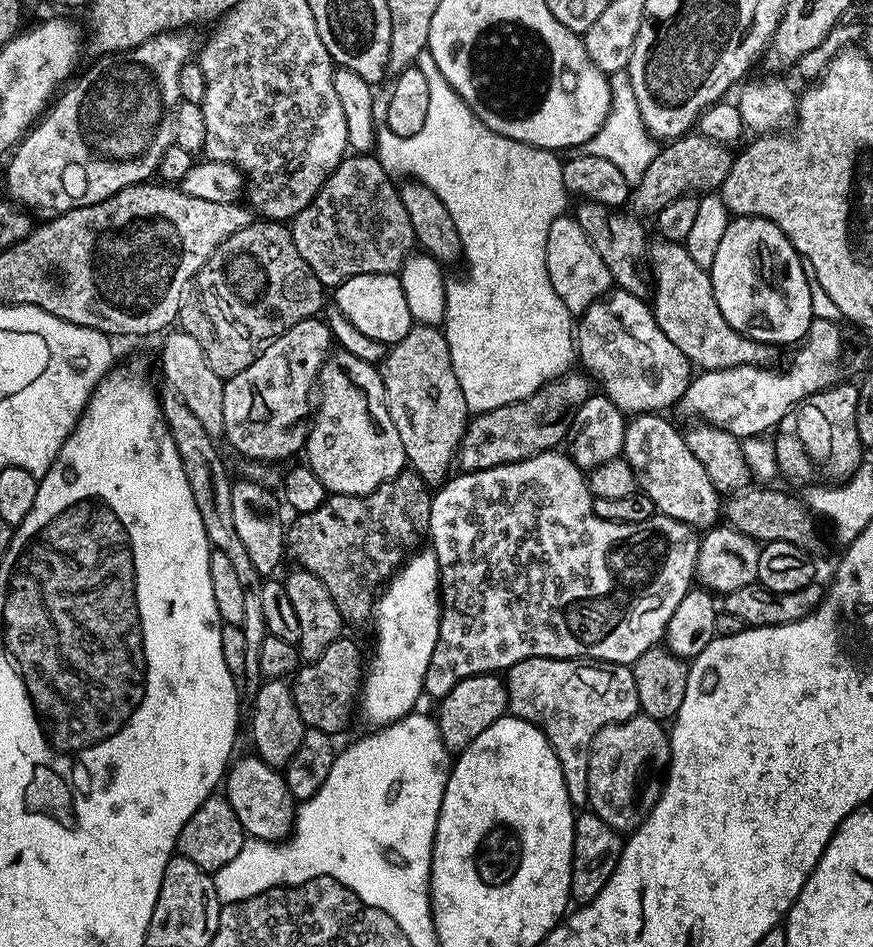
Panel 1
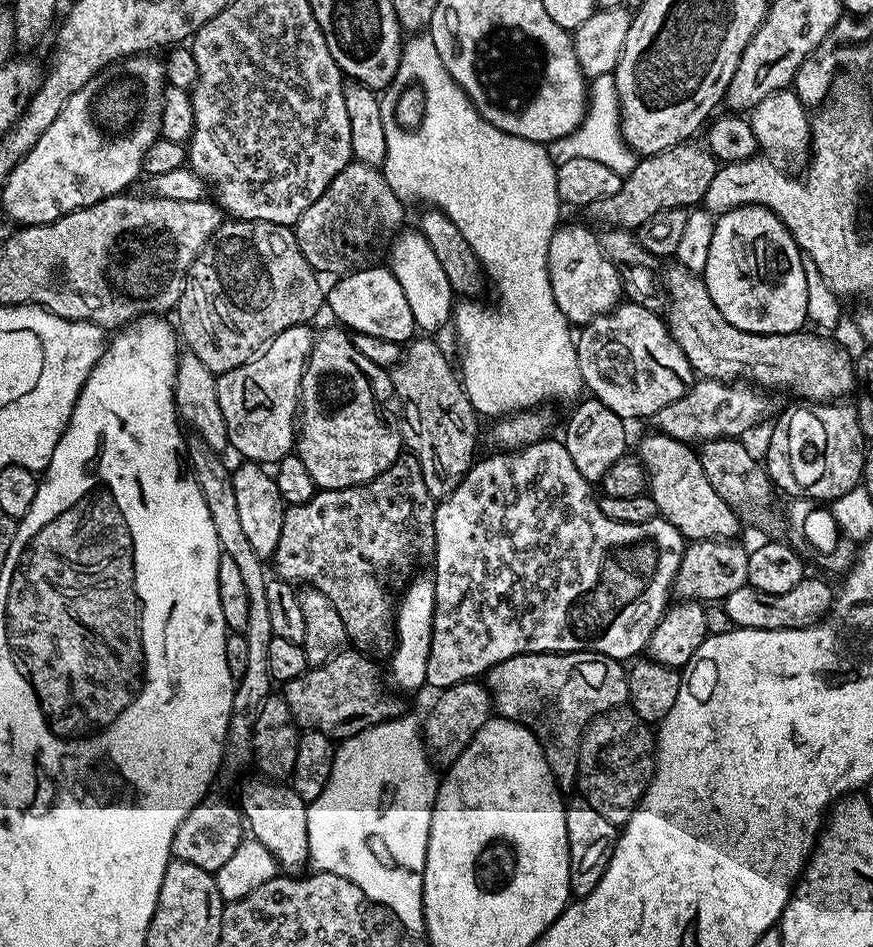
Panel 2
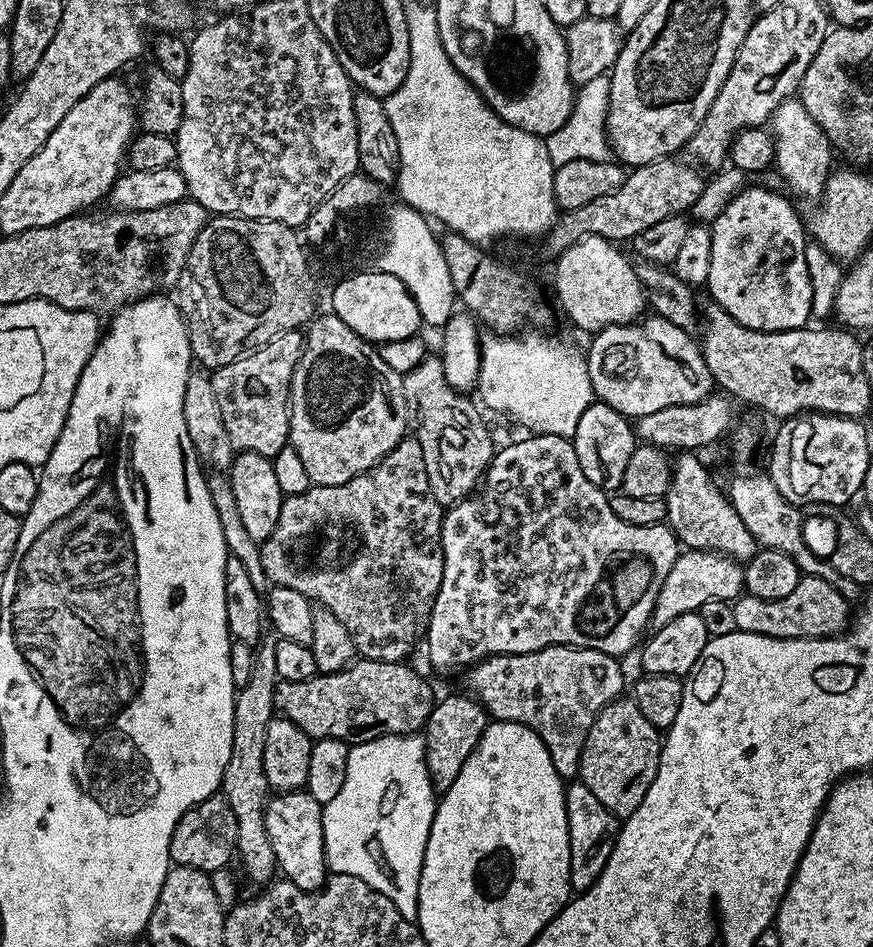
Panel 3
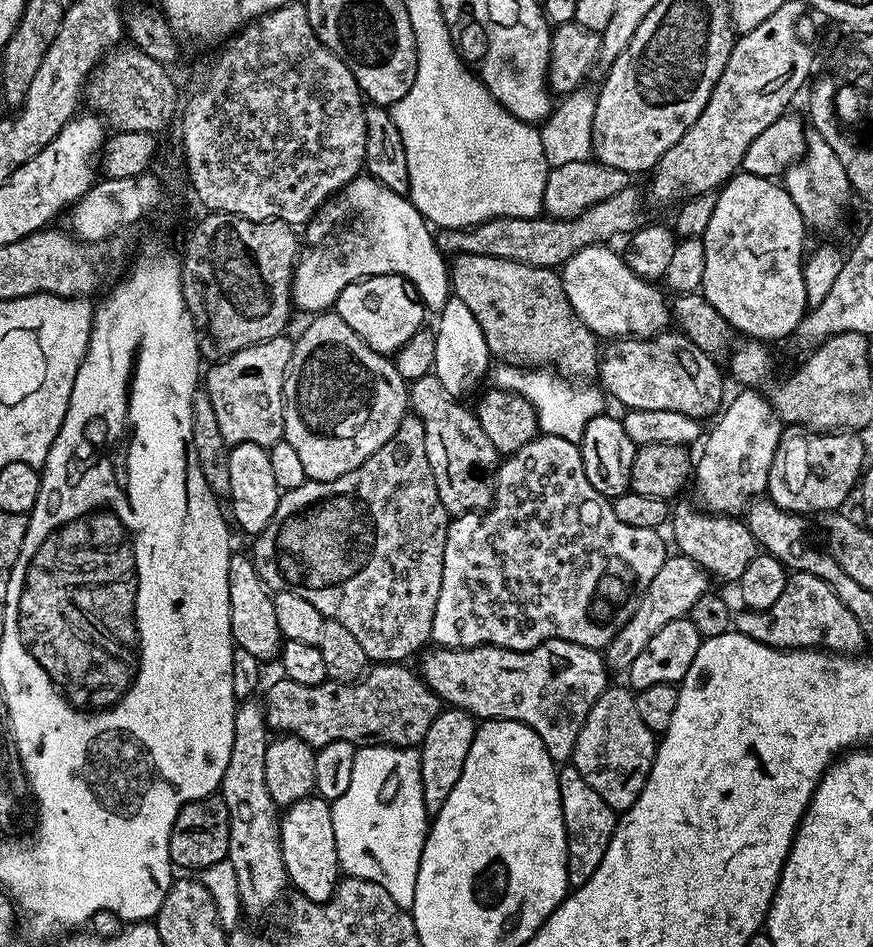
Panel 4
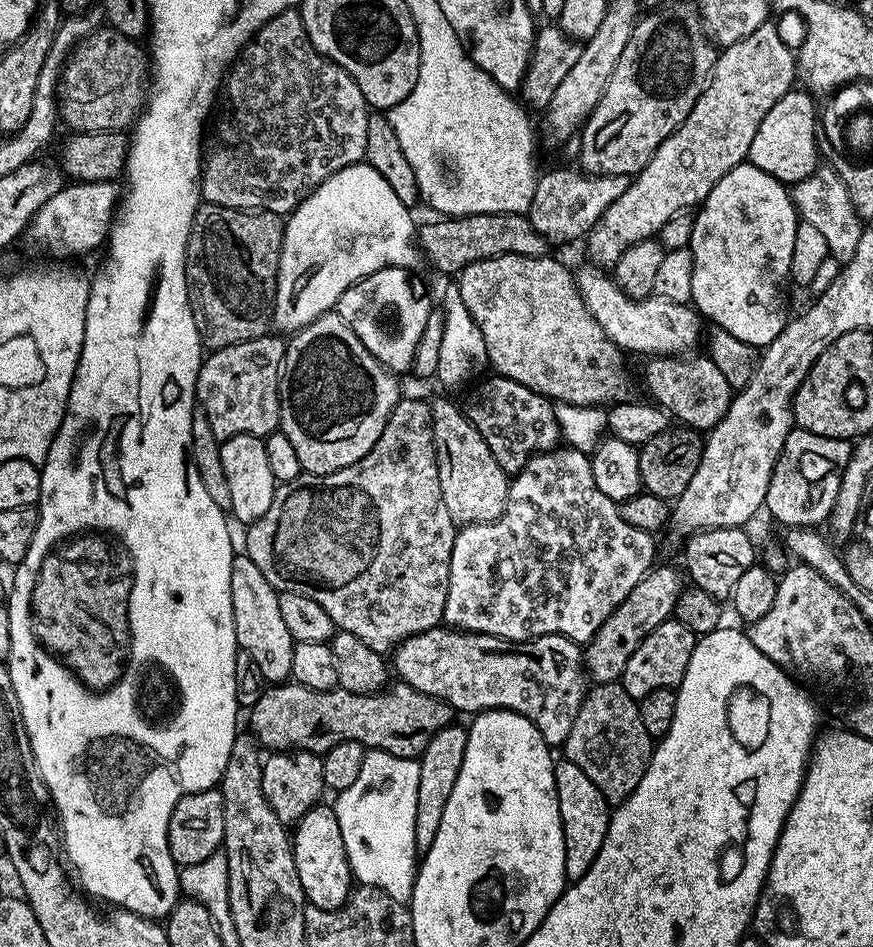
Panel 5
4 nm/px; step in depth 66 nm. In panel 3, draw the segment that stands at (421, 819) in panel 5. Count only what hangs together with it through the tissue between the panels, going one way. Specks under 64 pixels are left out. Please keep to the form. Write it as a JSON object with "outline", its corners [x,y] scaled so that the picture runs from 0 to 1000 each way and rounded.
{"outline":[[[530,734],[501,738],[495,744],[490,763],[483,770],[488,809],[495,830],[504,838],[520,830],[520,822],[525,822],[529,809],[534,809],[534,800],[538,800],[543,788],[548,788],[548,779],[552,779],[561,763],[561,757],[550,740],[540,734]]]}

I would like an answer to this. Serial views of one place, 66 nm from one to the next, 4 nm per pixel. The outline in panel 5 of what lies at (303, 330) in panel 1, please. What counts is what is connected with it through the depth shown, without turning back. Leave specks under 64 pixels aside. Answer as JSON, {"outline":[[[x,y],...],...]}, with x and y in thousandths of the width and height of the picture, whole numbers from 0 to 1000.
{"outline":[[[304,353],[290,359],[278,359],[258,367],[239,371],[233,377],[225,400],[225,427],[234,435],[241,454],[255,467],[273,458],[299,463],[308,460],[321,451],[321,390],[325,386],[326,360],[320,354]]]}

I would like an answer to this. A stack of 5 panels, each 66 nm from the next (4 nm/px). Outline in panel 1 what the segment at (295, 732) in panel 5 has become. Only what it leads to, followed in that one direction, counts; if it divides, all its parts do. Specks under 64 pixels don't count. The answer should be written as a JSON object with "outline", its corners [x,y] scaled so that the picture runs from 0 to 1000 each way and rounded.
{"outline":[[[391,674],[378,678],[363,697],[352,698],[338,711],[333,719],[334,736],[341,746],[341,754],[353,769],[363,769],[377,775],[386,775],[399,765],[403,747],[409,747],[415,731],[415,697],[412,684],[403,676]]]}

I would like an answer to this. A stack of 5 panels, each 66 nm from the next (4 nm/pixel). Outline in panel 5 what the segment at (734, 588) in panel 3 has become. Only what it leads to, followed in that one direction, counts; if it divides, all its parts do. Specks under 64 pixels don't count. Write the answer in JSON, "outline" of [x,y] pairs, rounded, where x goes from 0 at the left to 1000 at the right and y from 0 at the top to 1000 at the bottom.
{"outline":[[[748,599],[747,603],[722,623],[722,627],[707,640],[703,648],[690,657],[683,672],[675,676],[667,688],[669,709],[675,719],[683,722],[704,722],[714,715],[717,699],[722,699],[726,686],[761,655],[766,654],[774,645],[774,637],[781,624],[779,608],[770,600]]]}

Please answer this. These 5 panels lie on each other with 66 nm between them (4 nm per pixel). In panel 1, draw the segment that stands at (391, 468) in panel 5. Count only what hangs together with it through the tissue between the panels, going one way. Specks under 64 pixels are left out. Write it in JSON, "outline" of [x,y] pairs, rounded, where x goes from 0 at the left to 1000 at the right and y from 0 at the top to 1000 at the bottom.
{"outline":[[[471,496],[457,498],[447,509],[433,513],[418,524],[387,524],[377,523],[364,534],[364,539],[342,542],[339,550],[328,558],[328,583],[340,592],[342,599],[360,606],[378,623],[378,631],[387,640],[392,653],[400,660],[412,659],[417,654],[425,652],[428,646],[428,625],[431,608],[444,610],[458,599],[460,592],[468,585],[482,578],[481,569],[487,569],[493,551],[493,534],[496,521],[491,512],[487,511],[481,502]]]}

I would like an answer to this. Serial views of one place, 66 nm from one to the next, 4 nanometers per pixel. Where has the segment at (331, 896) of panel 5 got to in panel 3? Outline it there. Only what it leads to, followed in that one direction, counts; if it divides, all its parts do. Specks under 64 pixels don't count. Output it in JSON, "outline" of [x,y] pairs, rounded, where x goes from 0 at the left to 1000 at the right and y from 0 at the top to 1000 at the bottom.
{"outline":[[[352,834],[313,839],[302,851],[302,871],[309,893],[314,893],[316,916],[324,928],[337,931],[337,936],[348,942],[361,942],[371,932],[377,920],[367,882],[367,866],[370,862],[370,852]]]}

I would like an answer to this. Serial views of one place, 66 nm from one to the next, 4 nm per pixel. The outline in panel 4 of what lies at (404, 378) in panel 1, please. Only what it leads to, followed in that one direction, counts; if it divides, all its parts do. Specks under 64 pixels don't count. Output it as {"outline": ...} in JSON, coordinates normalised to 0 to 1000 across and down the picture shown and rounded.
{"outline":[[[496,395],[485,397],[478,401],[471,402],[470,405],[470,431],[475,438],[481,440],[483,450],[486,451],[486,457],[488,458],[488,484],[493,484],[493,496],[497,501],[497,513],[502,513],[502,526],[506,526],[506,534],[519,546],[528,545],[532,541],[552,541],[556,540],[562,533],[564,522],[566,518],[566,499],[570,493],[570,478],[558,463],[558,458],[552,454],[552,450],[549,448],[549,442],[545,440],[544,434],[540,430],[535,431],[532,424],[518,419],[515,416],[507,412],[506,407],[502,399]]]}

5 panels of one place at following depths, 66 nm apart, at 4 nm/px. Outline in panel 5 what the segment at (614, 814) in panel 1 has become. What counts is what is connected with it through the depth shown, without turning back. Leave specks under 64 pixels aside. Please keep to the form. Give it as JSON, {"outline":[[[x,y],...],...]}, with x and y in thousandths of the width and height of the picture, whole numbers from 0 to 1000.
{"outline":[[[710,720],[675,725],[644,788],[645,801],[663,809],[699,847],[716,845],[731,826],[735,826],[735,817],[740,817],[748,793],[749,779],[740,767],[735,767],[732,742],[717,733]]]}

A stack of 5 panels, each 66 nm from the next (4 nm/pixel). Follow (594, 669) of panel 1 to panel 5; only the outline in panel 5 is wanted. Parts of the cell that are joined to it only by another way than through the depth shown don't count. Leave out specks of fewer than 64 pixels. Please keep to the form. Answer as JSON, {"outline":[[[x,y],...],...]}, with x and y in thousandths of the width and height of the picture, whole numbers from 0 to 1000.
{"outline":[[[512,661],[503,663],[494,663],[483,669],[474,669],[467,676],[460,676],[451,685],[451,694],[454,693],[454,701],[451,697],[451,710],[454,710],[459,719],[470,724],[474,724],[474,729],[479,729],[483,733],[493,733],[497,737],[502,737],[506,741],[511,741],[523,753],[536,752],[535,754],[544,754],[546,752],[556,752],[559,748],[578,748],[585,752],[598,754],[603,758],[607,758],[607,762],[612,762],[612,767],[616,767],[616,775],[621,775],[621,779],[630,788],[645,788],[648,779],[653,775],[653,767],[658,767],[658,758],[662,754],[662,750],[669,740],[669,732],[674,730],[676,722],[671,717],[669,709],[669,699],[667,696],[666,681],[659,676],[651,676],[646,672],[616,672],[612,676],[576,676],[569,672],[562,672],[556,667],[533,667]]]}

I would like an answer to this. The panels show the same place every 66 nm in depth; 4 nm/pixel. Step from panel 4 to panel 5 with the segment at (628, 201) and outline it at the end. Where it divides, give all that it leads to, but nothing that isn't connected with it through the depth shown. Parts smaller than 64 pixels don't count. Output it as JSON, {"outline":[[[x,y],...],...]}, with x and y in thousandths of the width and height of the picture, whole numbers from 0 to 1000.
{"outline":[[[553,224],[535,230],[499,230],[496,237],[482,235],[479,241],[479,262],[504,287],[526,288],[528,283],[567,270],[622,270],[629,265],[629,254],[616,248],[604,227],[593,224]]]}

